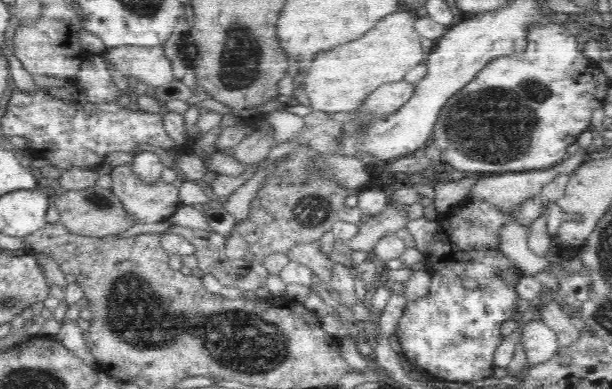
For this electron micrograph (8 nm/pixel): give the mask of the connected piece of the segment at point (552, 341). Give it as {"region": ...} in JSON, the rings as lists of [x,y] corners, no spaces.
{"region":[[[540,319],[520,325],[521,344],[526,353],[528,366],[548,361],[559,348],[556,333]]]}

